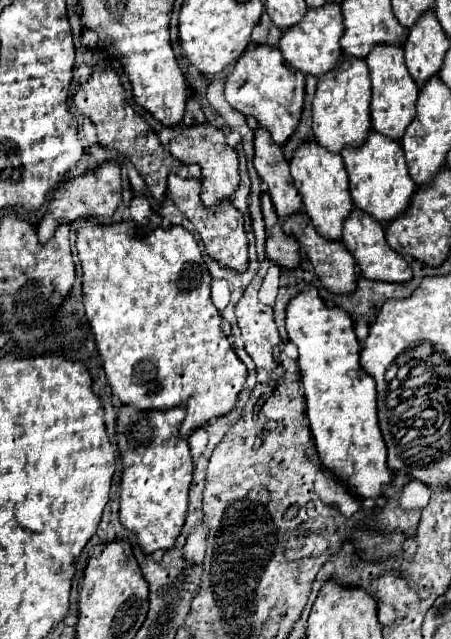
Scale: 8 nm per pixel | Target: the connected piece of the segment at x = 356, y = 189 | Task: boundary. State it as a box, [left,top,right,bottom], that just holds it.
[340,130,416,222]

